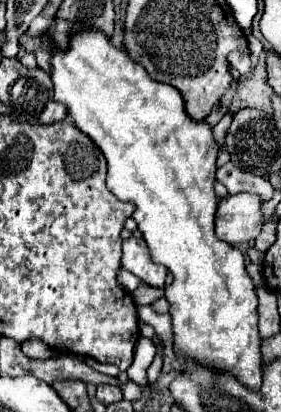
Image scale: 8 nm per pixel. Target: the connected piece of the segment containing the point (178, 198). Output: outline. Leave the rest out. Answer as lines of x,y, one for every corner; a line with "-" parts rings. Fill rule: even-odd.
53,16
51,18
51,26
49,30
43,34
43,44
49,48
49,54
51,54
51,80
53,80
53,86
55,86
55,100
65,104
67,110
69,110
69,116
73,120
73,124
83,132
87,134
103,152
107,164
109,164
109,172
107,172
107,188
119,198
119,200
127,200
131,204
135,204
135,212
133,212
133,218
151,250
151,258
153,262
157,264
163,264
167,266
167,270
175,276
173,284
171,286
165,286
165,298
171,302
171,318
173,318
173,332
175,332
175,350
177,354
183,354
185,358
193,358
195,362
199,364
207,364
207,366
213,366
213,368
219,368
219,370
233,370
233,374
237,376
239,382
243,382
245,386
257,390
261,388
261,352
259,352
259,344
261,344
261,338
259,338
259,332
257,332
257,294
255,294
255,286
245,270
245,256
243,252
239,252
235,246
227,244
227,242
221,242
217,236
215,236
215,212
217,212
217,206
219,206
219,198
213,190
215,186
215,172
217,172
217,164
215,164
215,158
217,158
217,152
219,152
219,144
215,142
215,136
213,136
213,126
205,120
193,120
187,110
185,110
185,100
181,96
181,92
169,84
161,84
161,82
155,82
141,64
137,64
135,60
129,58
129,54
123,50
123,48
117,48
111,44
109,36
101,30
95,30
95,28
73,28
69,32
69,44
67,48
55,48
55,44
51,42
53,40
53,26
55,26
57,18

